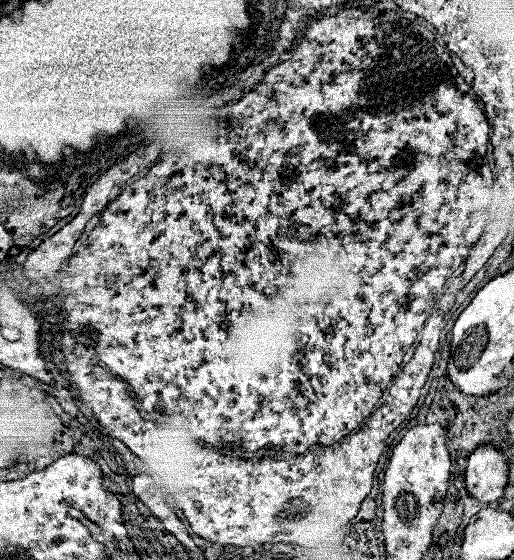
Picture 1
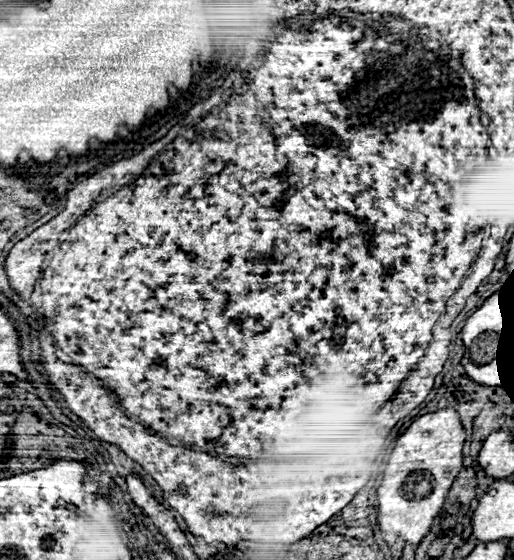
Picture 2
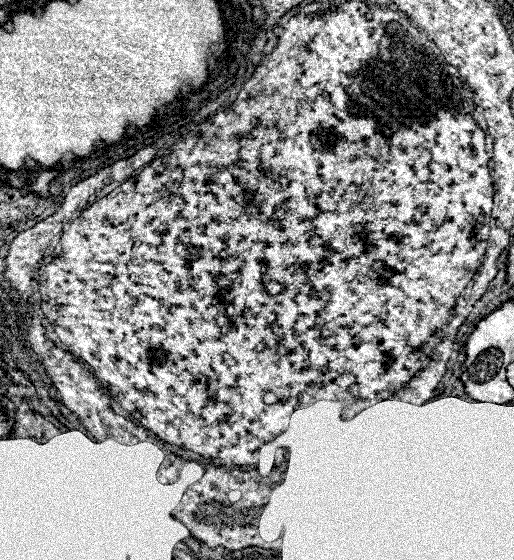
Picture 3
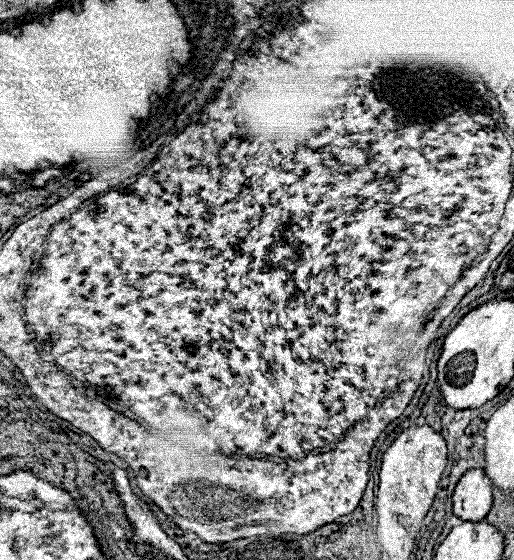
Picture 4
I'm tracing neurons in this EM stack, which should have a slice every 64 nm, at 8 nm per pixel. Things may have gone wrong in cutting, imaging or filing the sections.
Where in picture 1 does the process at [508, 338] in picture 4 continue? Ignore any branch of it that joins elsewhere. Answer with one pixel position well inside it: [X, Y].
[490, 332]

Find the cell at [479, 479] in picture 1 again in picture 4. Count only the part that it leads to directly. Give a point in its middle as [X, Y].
[473, 497]

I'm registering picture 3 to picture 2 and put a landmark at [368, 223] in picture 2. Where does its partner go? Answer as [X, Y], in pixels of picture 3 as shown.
[368, 232]

